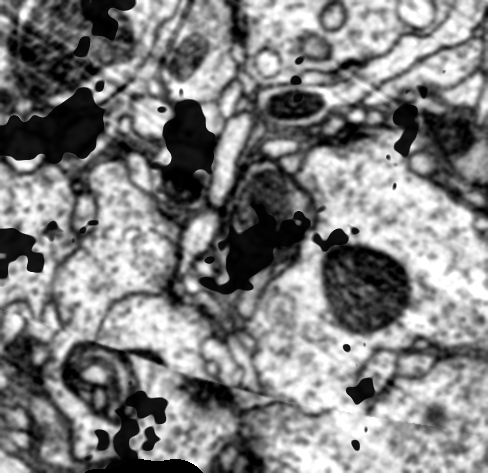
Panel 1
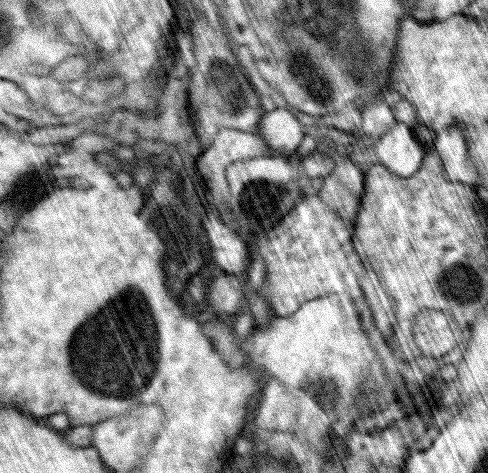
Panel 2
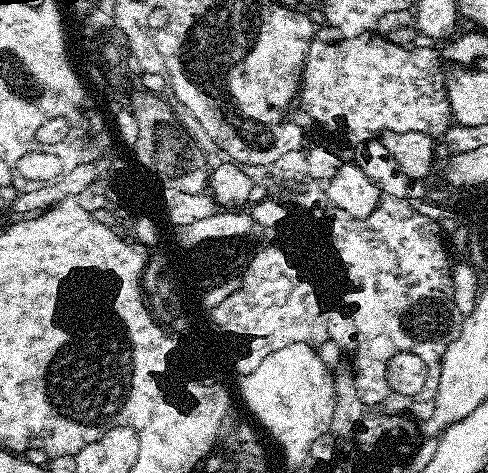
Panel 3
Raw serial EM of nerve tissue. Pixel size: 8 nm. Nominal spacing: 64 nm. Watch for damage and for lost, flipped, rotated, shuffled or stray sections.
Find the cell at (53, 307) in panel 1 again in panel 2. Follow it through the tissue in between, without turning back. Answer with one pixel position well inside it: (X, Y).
(381, 306)

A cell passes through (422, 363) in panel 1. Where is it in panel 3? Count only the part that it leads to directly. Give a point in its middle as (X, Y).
(63, 468)

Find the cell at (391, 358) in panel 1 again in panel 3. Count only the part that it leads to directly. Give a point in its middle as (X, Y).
(102, 470)

